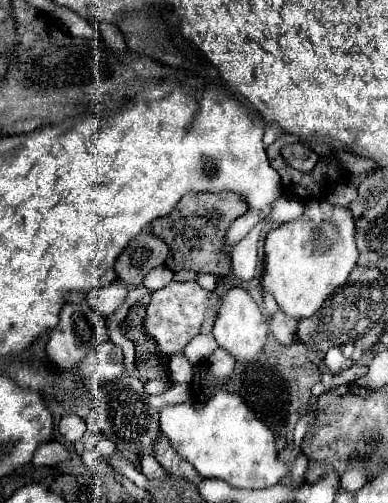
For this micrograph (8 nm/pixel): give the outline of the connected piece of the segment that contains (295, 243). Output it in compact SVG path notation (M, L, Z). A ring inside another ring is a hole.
M327 201L305 205L303 217L271 229L265 239L263 289L271 291L277 305L295 319L311 317L323 301L341 285L357 263L355 223L347 207L335 207Z

